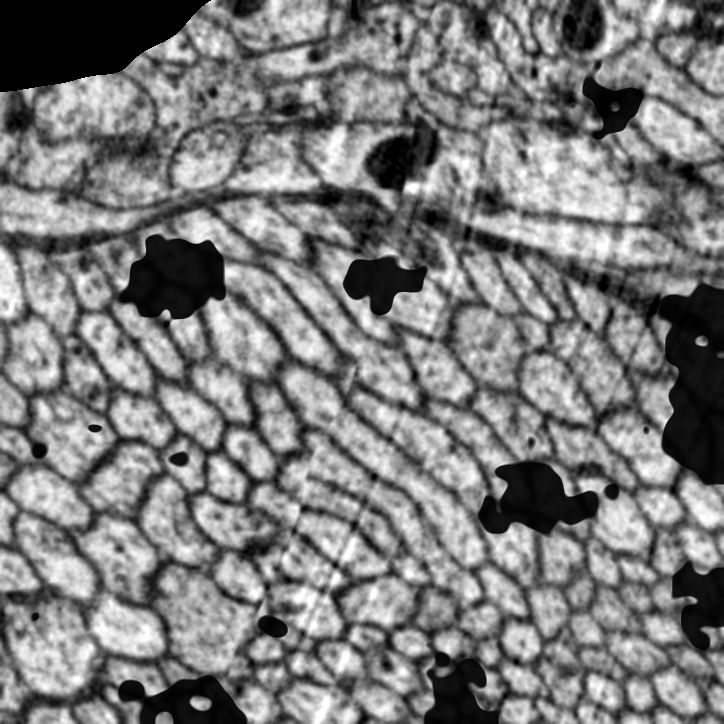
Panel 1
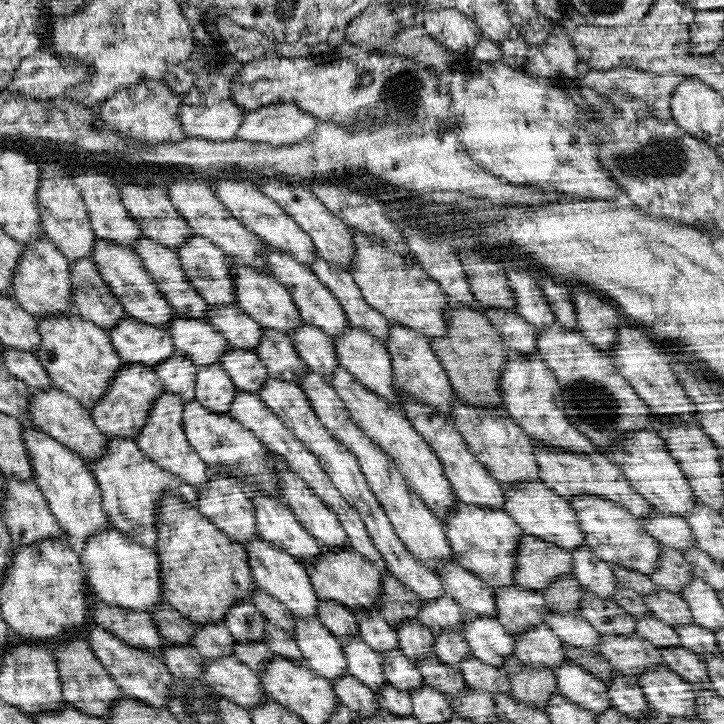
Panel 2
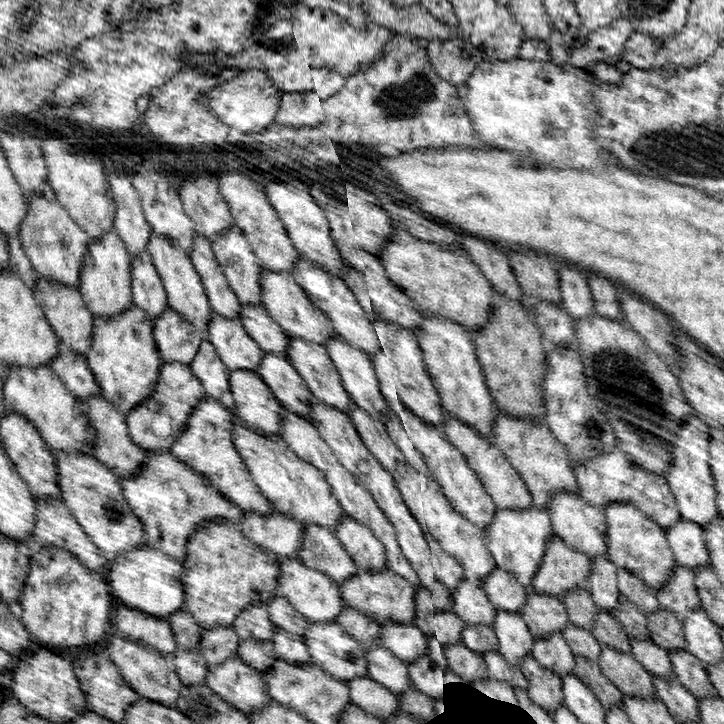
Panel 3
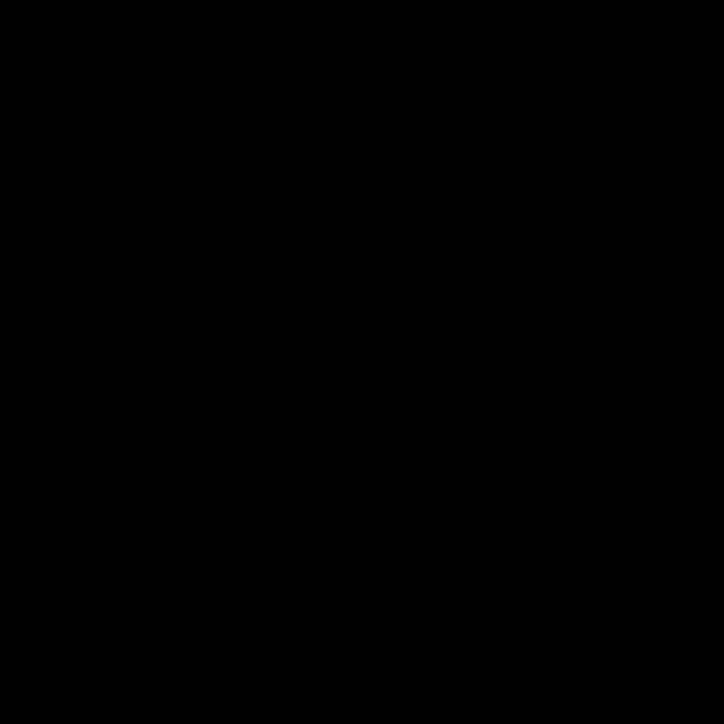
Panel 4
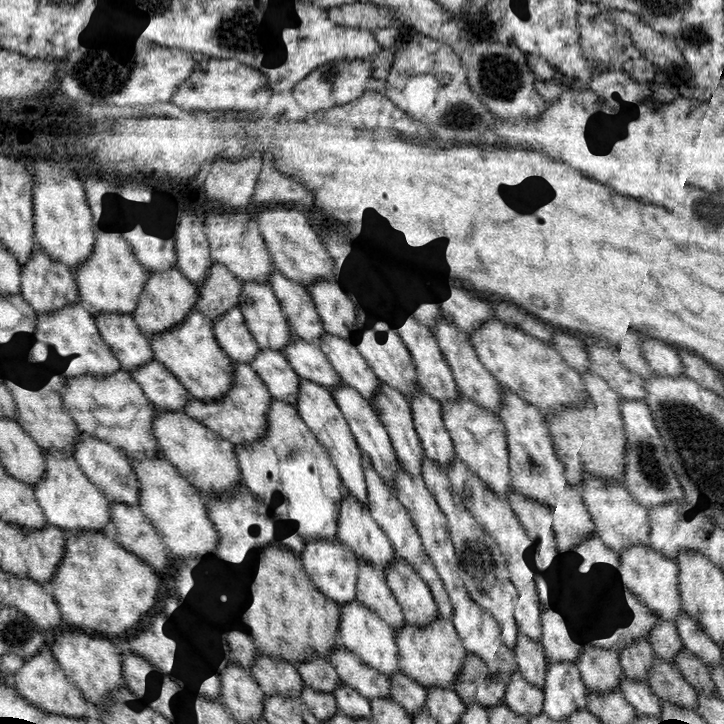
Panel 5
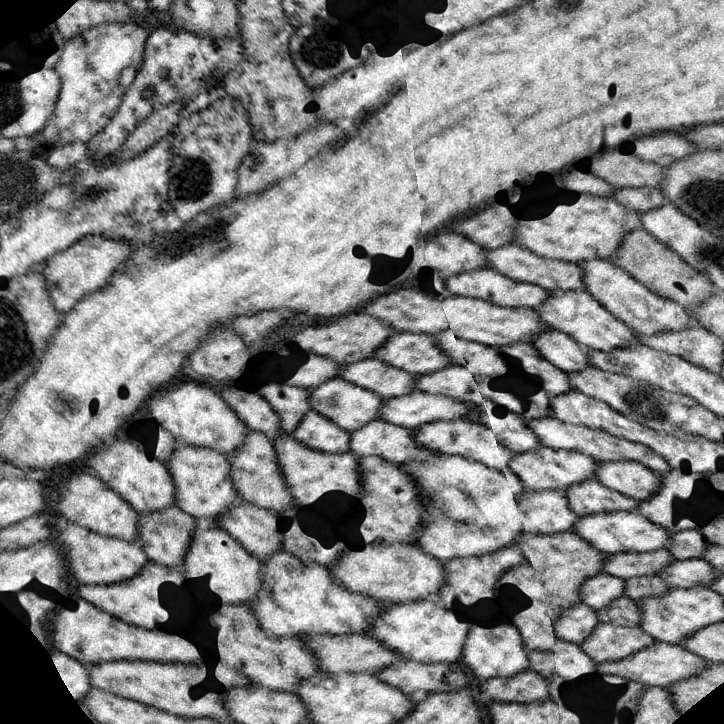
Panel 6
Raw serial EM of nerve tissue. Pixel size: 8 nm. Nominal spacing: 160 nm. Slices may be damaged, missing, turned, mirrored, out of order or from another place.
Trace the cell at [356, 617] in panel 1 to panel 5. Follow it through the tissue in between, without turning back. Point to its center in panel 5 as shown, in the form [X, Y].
[435, 656]

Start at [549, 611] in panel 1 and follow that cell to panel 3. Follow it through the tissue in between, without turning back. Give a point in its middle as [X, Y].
[544, 614]

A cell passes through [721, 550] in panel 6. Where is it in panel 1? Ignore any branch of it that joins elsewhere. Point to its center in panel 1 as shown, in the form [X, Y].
[387, 667]

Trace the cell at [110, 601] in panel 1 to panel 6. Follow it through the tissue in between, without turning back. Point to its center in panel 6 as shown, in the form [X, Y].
[496, 648]

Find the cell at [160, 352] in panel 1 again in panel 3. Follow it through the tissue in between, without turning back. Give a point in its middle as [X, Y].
[221, 298]

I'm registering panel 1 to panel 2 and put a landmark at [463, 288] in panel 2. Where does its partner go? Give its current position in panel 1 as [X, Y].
[497, 311]

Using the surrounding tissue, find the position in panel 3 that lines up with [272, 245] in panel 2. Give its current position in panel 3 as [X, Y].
[275, 222]

